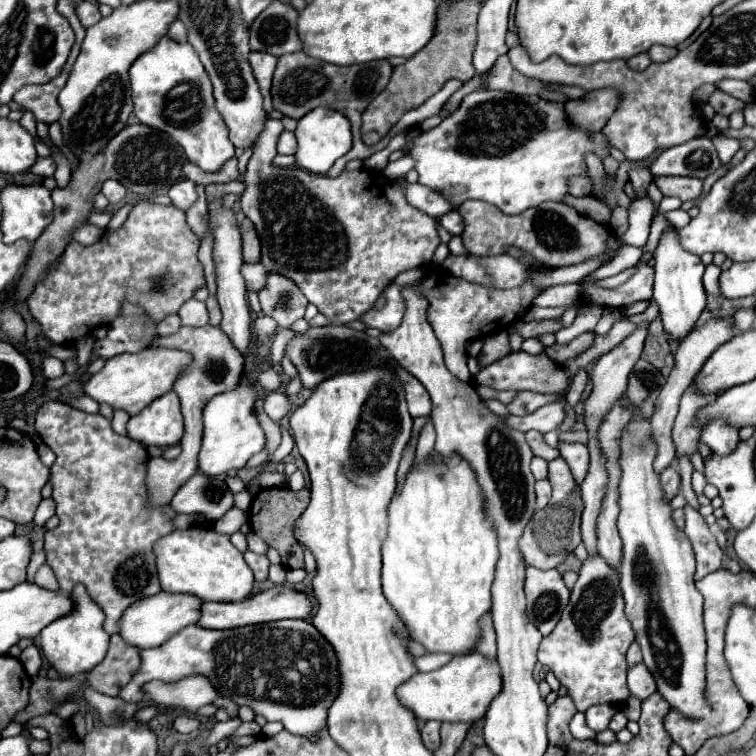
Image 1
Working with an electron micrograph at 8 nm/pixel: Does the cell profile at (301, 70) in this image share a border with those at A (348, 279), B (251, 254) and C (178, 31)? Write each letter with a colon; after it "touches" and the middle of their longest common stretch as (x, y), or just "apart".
A: touches (336, 176)
B: apart
C: apart

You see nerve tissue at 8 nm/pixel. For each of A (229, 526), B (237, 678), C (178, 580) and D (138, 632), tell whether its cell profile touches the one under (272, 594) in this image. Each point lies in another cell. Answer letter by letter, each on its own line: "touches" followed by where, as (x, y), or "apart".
A: apart
B: touches (213, 628)
C: touches (228, 601)
D: touches (200, 612)

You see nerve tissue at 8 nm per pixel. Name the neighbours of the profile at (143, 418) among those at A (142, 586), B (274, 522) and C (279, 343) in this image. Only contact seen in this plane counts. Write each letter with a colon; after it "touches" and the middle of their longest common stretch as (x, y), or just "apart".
A: touches (136, 440)
B: apart
C: apart

